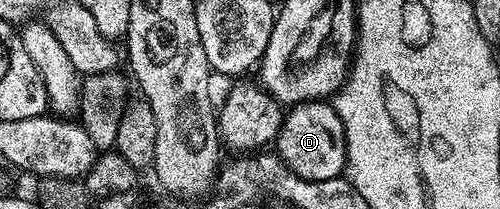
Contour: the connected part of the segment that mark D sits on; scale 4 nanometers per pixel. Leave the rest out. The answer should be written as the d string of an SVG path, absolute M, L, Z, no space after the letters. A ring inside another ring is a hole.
M323 99L301 101L298 105L290 106L273 145L284 164L306 181L333 179L344 172L347 164L347 140L343 124L334 104Z

